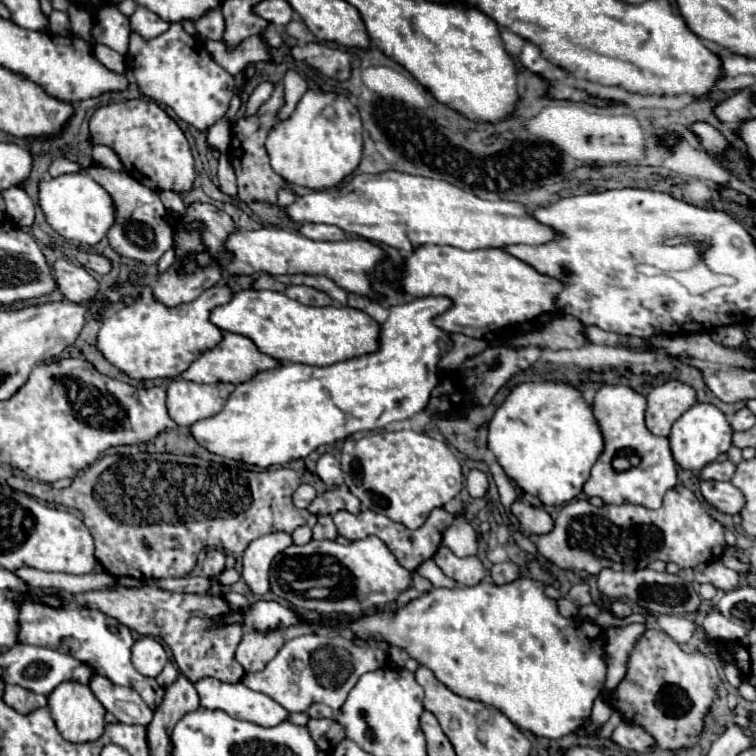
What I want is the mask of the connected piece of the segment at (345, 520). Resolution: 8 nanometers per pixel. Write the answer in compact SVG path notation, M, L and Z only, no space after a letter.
M434 508L426 520L426 524L412 532L408 530L404 524L398 524L398 522L392 522L388 516L382 516L382 514L376 514L376 512L370 512L370 510L364 510L360 514L350 514L346 510L340 510L334 514L334 524L338 528L338 534L348 538L348 540L360 540L360 538L366 538L370 534L378 536L382 542L386 542L386 546L390 548L390 552L396 556L396 560L408 568L408 570L416 570L424 560L432 558L434 552L440 548L440 542L442 542L442 532L446 530L446 526L454 520L452 514L448 514L444 508Z

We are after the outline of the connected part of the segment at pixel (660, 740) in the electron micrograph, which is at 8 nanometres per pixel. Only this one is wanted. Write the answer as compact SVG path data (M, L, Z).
M646 630L630 656L624 680L610 696L604 696L622 712L626 722L642 726L654 736L660 750L682 750L696 744L702 720L716 698L718 682L718 670L710 656L686 654L666 632Z

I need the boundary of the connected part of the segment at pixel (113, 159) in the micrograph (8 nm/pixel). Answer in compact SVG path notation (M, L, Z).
M96 146L96 162L102 166L108 166L108 168L114 168L114 170L124 170L122 162L114 154L114 150L108 146Z

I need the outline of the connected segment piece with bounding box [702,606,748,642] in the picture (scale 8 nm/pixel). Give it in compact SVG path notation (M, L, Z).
M716 606L712 608L712 612L704 618L702 622L702 630L706 632L706 636L714 642L734 642L734 640L742 640L742 636L746 636L746 628L730 622L728 618L724 618Z

